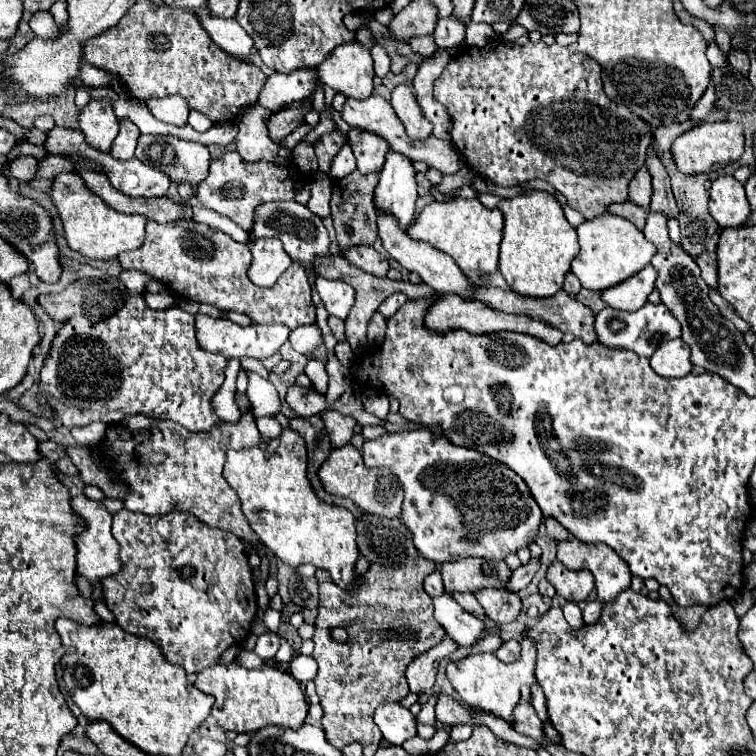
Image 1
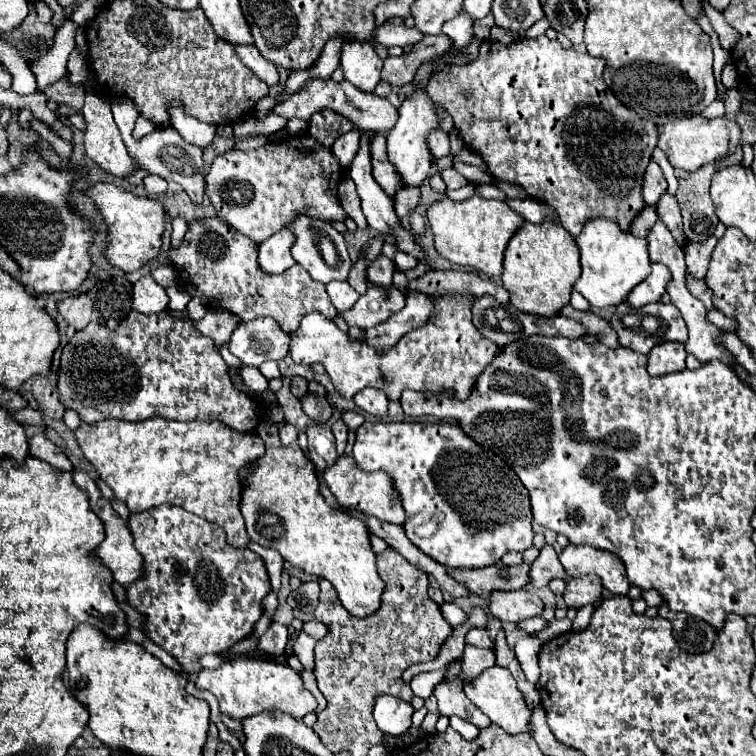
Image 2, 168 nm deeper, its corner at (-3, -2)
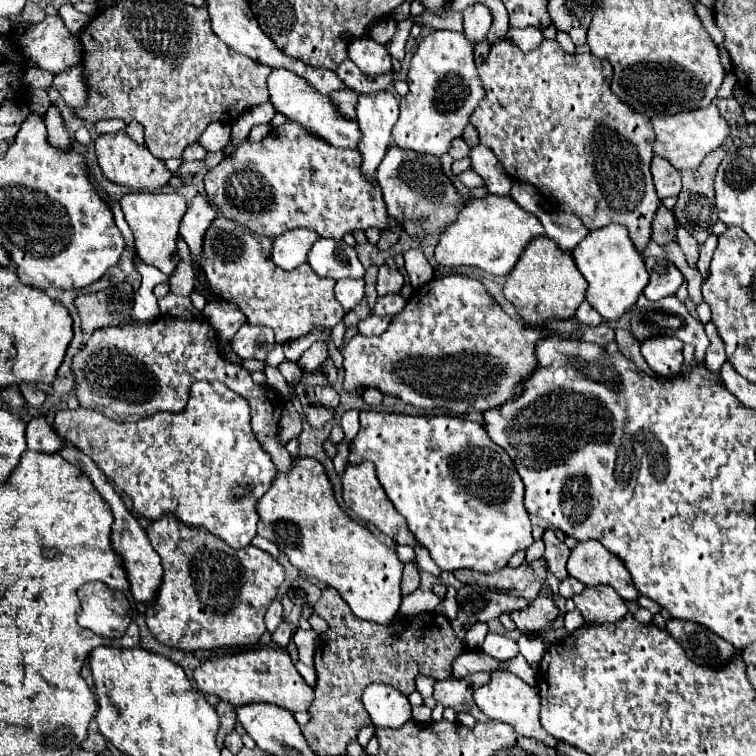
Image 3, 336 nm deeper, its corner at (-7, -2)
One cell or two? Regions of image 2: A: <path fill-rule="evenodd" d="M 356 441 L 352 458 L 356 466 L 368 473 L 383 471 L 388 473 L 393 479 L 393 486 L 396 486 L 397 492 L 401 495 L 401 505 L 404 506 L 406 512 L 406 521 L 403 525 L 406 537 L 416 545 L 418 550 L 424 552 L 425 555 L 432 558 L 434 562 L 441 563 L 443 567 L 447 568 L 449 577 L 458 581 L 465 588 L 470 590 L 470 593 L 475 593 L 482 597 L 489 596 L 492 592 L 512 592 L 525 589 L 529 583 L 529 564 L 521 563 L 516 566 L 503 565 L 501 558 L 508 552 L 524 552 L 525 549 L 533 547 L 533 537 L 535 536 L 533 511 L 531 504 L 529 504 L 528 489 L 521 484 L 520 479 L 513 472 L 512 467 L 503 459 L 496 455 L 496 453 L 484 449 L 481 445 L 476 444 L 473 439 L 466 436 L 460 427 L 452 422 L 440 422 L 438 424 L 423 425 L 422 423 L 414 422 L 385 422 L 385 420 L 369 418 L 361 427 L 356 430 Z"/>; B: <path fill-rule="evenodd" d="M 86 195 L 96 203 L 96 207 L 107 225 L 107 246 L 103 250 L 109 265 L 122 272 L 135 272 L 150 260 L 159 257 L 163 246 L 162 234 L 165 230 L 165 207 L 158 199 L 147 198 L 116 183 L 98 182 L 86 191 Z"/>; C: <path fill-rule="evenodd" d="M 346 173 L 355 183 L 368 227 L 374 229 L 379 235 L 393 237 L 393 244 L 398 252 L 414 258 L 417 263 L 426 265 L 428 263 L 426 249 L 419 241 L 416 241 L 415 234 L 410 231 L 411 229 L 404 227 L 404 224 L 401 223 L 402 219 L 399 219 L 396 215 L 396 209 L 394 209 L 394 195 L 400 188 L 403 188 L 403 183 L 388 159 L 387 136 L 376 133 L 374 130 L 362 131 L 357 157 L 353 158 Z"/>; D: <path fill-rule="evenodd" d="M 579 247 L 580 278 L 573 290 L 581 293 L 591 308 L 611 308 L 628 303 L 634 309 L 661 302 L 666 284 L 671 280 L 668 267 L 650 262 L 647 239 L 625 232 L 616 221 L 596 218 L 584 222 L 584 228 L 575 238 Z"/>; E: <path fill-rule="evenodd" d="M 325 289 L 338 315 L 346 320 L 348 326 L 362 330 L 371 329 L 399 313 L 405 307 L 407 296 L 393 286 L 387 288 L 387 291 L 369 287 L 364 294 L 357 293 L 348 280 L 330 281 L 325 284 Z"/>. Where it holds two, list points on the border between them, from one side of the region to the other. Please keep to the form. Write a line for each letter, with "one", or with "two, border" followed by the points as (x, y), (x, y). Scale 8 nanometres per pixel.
A: two, border (500, 562), (478, 568), (447, 568)
B: one
C: two, border (374, 131), (370, 138), (369, 146), (371, 175), (377, 184), (393, 198)
D: two, border (652, 265), (650, 272), (626, 296), (625, 301)
E: two, border (361, 294), (350, 308), (339, 314)

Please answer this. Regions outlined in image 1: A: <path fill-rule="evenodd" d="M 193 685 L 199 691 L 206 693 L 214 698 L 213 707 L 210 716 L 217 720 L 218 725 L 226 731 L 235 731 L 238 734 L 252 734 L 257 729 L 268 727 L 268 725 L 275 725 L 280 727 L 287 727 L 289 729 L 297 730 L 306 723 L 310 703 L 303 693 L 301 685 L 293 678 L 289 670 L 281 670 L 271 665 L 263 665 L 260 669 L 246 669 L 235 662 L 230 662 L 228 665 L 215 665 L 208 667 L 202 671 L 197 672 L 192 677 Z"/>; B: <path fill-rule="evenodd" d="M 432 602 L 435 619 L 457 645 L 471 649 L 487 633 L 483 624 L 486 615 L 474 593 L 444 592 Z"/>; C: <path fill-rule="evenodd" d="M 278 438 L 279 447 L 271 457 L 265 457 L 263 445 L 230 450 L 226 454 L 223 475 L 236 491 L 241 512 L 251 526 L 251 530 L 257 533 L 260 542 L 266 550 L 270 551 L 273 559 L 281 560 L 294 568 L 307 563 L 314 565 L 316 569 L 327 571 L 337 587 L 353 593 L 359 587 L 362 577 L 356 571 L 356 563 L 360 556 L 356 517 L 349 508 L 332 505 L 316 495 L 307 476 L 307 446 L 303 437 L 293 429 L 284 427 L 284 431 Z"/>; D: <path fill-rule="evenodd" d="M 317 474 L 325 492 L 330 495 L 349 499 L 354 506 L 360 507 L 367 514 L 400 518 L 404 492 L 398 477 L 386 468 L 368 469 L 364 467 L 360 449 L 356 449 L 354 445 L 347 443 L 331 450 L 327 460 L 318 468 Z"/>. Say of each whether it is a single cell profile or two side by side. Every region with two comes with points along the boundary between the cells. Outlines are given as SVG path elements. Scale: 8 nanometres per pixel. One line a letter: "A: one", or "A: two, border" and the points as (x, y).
A: one
B: two, border (450, 596), (466, 610), (483, 620)
C: one
D: one

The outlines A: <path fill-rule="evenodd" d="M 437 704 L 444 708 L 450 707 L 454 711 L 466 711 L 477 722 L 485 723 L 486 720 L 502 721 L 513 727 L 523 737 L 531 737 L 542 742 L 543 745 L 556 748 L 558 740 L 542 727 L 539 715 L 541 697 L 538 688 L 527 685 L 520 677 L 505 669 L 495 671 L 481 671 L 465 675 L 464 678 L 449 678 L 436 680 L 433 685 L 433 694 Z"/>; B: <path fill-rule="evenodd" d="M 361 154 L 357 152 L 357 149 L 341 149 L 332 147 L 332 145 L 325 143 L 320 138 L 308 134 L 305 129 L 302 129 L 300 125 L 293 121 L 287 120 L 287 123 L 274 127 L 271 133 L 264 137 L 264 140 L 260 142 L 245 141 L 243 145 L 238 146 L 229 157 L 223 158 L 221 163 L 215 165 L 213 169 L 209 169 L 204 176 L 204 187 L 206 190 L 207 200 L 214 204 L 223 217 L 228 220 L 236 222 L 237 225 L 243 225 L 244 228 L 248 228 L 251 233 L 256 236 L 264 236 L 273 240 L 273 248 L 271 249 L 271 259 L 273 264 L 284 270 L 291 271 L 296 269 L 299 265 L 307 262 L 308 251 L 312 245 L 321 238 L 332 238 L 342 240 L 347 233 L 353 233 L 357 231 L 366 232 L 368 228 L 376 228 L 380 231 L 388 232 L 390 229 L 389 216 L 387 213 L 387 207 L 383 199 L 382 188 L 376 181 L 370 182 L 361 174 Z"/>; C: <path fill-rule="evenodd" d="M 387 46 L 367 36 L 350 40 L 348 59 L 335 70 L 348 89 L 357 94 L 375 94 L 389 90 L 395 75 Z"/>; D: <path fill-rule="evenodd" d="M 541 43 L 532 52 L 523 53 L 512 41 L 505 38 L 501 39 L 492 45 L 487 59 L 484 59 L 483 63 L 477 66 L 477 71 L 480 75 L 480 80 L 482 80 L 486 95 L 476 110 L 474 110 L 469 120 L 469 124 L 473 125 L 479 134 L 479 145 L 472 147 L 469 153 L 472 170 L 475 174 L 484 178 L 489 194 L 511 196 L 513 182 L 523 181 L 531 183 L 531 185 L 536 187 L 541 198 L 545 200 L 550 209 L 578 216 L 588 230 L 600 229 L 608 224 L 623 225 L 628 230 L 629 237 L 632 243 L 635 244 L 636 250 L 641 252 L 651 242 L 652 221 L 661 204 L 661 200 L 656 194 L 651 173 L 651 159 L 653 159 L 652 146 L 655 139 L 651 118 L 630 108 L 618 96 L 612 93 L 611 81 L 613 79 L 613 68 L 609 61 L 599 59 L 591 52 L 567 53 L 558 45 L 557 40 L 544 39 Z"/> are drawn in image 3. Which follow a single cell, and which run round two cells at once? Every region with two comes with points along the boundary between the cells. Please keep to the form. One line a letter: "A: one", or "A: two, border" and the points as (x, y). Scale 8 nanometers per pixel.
A: two, border (493, 671), (489, 680), (472, 694), (475, 704), (488, 719)
B: two, border (320, 238), (316, 232), (305, 227), (299, 227), (291, 228), (272, 239)
C: two, border (348, 57), (366, 75), (372, 76), (388, 71), (392, 72)
D: two, border (479, 144), (484, 144), (491, 150), (504, 170), (514, 180)

